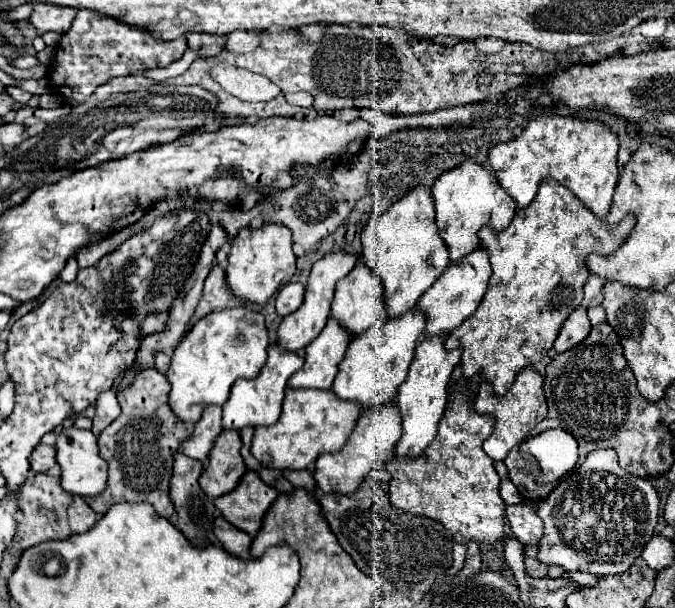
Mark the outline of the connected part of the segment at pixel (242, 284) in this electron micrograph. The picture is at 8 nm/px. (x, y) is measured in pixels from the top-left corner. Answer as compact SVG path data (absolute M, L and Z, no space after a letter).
M269 223L259 229L243 227L231 239L229 265L227 265L227 281L231 291L245 299L263 305L283 283L289 283L295 273L295 253L291 249L291 231L285 225Z

